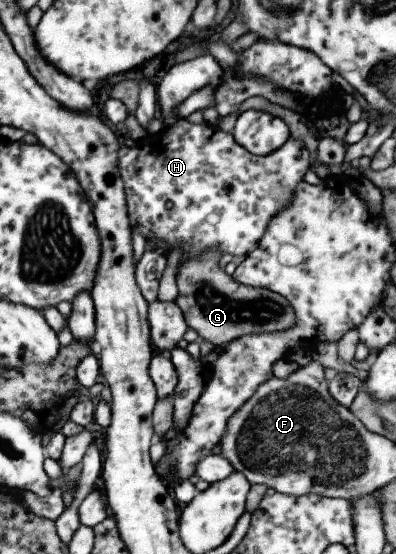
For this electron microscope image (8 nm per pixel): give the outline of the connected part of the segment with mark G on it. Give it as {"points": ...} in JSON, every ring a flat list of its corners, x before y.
{"points":[[208,251,207,255,200,255,199,259,188,259,187,263,182,263,178,269,179,295,175,301,183,310,187,325,199,334,200,339,226,345,246,335,281,333,297,323,295,310,286,297,268,289,237,283,232,275,228,275,220,267,220,257,218,251]]}

